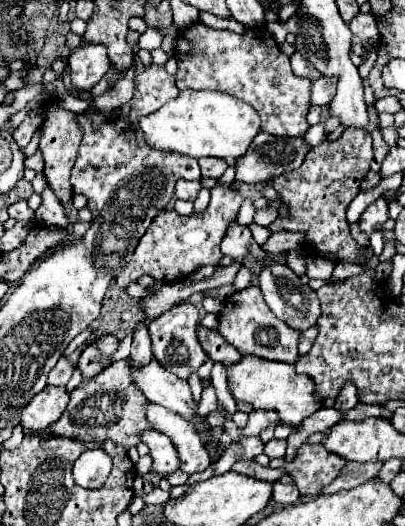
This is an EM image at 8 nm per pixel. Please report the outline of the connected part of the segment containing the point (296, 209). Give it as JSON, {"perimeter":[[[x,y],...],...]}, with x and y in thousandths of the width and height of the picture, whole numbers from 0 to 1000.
{"perimeter":[[[854,245],[830,268],[800,268],[770,279],[751,310],[677,340],[677,359],[716,394],[711,416],[686,416],[667,428],[672,439],[751,439],[756,466],[805,492],[854,492],[869,500],[899,500],[894,473],[864,447],[864,428],[854,420],[854,394],[889,363],[894,337],[914,325],[919,306],[919,260],[904,245]]]}

